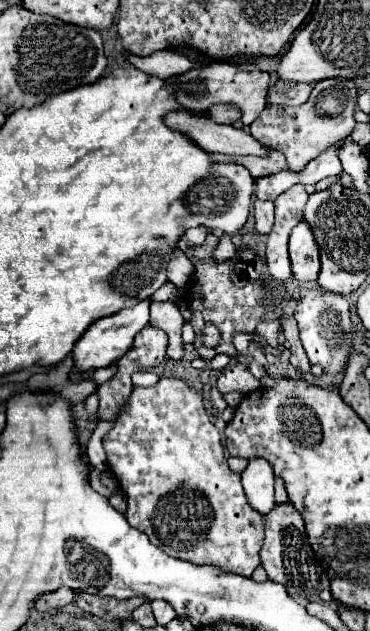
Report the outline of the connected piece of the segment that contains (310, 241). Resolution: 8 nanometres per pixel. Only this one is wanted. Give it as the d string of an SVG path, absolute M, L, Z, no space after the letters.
M301 221L289 237L289 257L293 267L293 277L297 281L315 281L321 269L319 247L313 231L305 221Z

